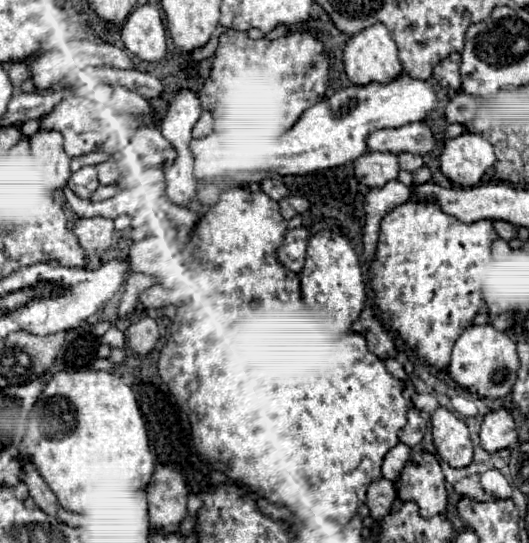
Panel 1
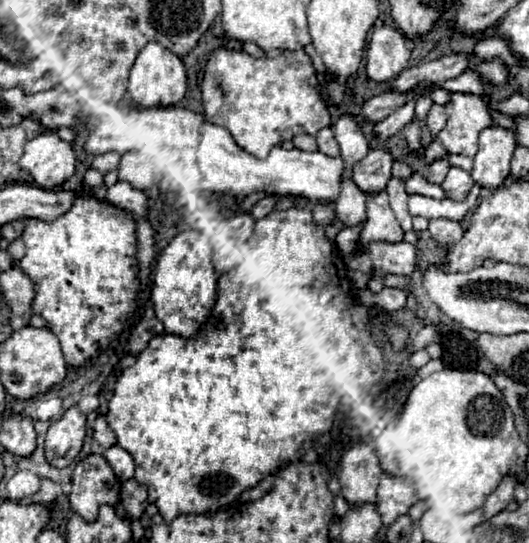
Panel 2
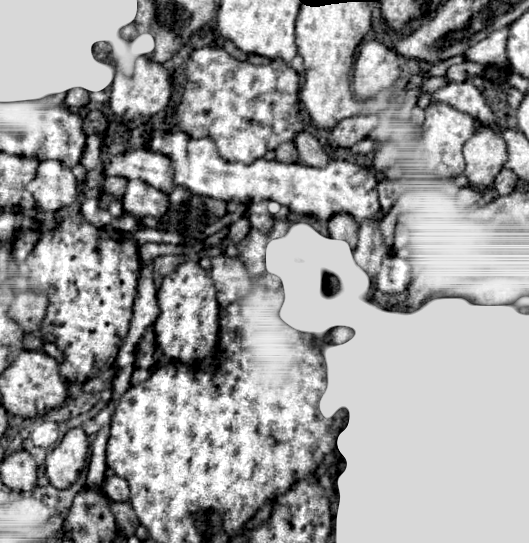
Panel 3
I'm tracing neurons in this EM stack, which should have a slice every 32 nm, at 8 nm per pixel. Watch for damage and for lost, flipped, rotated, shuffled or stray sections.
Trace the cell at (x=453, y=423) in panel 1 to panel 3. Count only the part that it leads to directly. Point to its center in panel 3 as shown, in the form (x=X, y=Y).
(x=63, y=464)

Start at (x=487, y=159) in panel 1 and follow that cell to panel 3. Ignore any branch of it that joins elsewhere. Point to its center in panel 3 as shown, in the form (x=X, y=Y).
(x=53, y=188)

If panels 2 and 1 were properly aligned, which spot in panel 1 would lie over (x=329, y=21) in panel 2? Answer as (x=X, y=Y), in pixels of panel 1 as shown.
(x=202, y=2)

